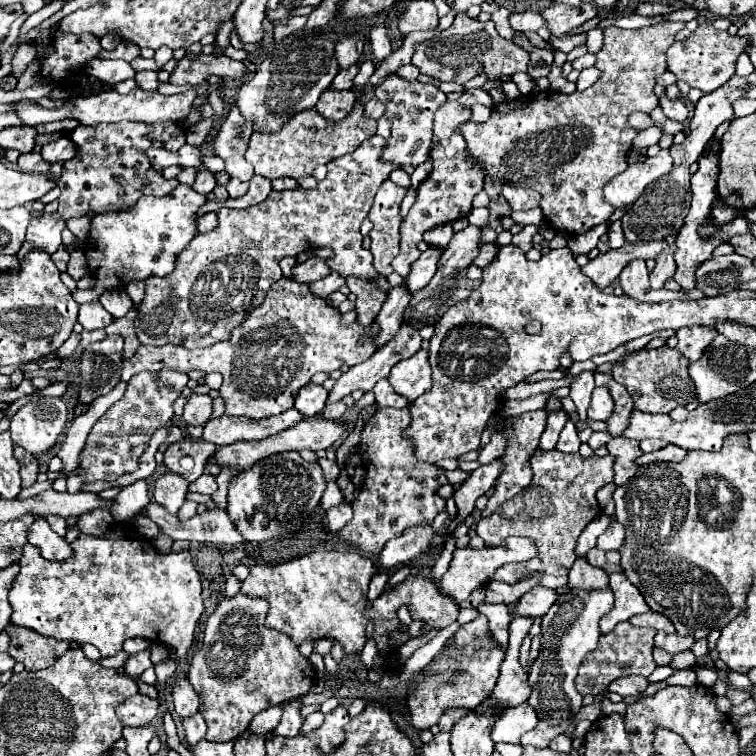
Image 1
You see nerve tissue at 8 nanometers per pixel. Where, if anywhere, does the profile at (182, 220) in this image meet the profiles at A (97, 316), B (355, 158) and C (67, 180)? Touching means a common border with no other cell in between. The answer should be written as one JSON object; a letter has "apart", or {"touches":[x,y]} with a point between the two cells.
{"A":{"touches":[88,302]},"B":{"touches":[174,262]},"C":{"touches":[136,202]}}

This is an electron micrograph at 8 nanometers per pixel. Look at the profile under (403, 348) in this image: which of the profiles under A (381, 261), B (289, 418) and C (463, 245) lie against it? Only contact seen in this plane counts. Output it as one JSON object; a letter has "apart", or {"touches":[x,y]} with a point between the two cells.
{"A":"apart","B":"apart","C":{"touches":[410,325]}}

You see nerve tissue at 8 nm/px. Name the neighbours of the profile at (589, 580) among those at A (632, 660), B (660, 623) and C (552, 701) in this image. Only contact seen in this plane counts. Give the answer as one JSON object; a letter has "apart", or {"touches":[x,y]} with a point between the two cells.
{"A":"apart","B":"apart","C":{"touches":[589,589]}}

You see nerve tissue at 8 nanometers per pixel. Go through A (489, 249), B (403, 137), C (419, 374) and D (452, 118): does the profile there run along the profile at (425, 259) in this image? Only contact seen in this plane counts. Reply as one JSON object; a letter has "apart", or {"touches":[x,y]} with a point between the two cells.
{"A":"apart","B":"apart","C":"apart","D":{"touches":[412,264]}}

